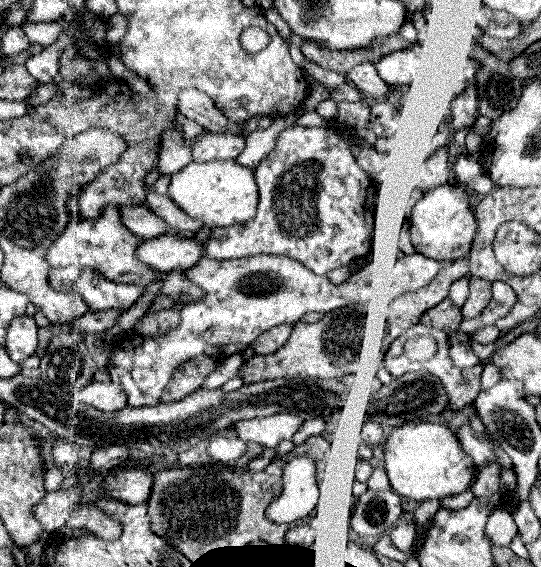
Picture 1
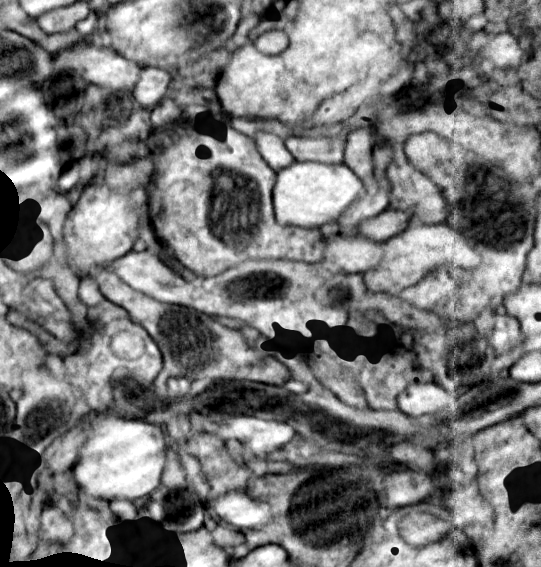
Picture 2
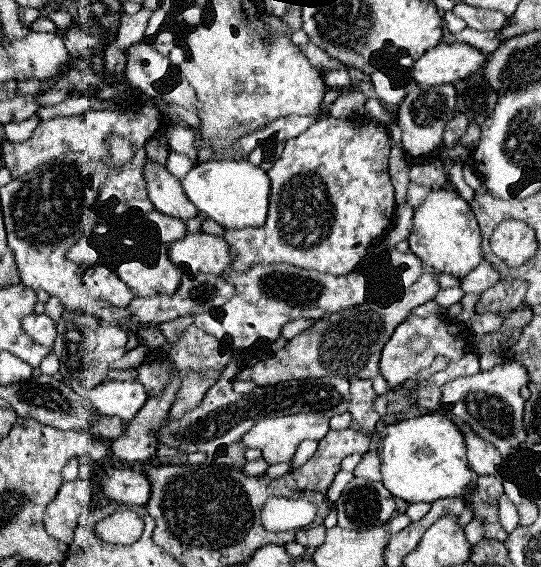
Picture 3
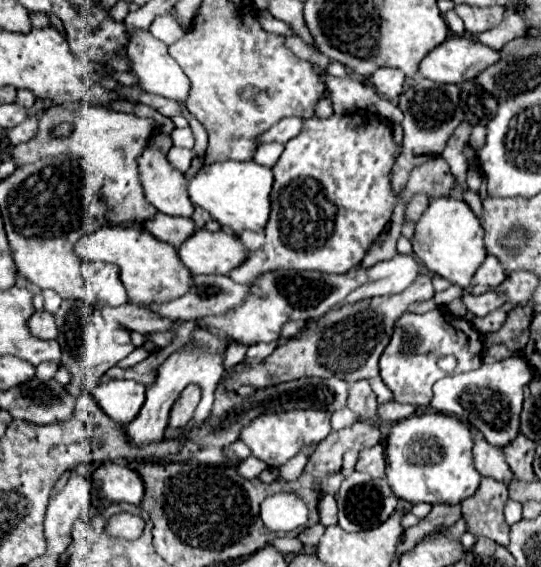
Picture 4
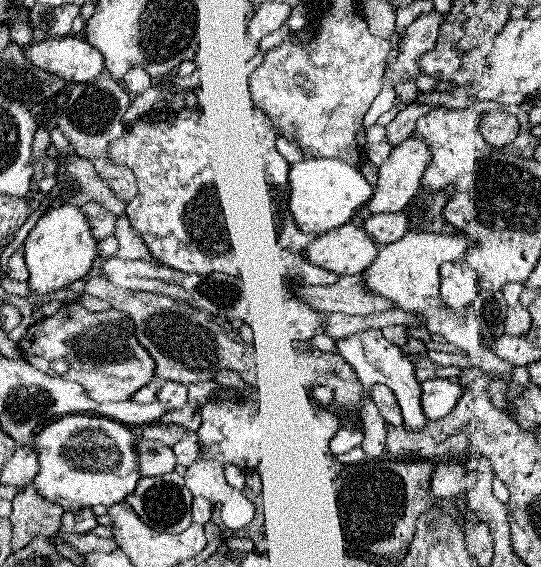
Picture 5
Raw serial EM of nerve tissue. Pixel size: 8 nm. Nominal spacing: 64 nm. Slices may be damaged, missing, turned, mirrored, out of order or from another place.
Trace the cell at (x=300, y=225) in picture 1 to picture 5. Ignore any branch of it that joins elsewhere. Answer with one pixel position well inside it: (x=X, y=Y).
(x=191, y=204)

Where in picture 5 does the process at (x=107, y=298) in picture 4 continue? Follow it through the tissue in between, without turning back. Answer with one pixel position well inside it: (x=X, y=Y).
(x=458, y=281)

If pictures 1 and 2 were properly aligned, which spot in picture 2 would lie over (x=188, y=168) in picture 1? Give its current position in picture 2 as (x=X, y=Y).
(x=346, y=170)

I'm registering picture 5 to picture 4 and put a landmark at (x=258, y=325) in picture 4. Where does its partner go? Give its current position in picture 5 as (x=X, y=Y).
(x=305, y=324)

